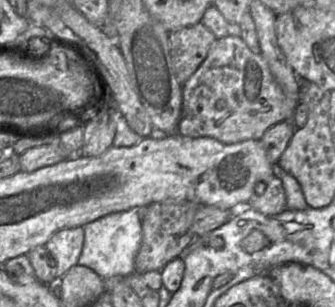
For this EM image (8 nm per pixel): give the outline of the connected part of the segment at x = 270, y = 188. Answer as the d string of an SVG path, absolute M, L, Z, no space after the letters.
M276 173L269 179L258 182L245 207L253 208L264 215L276 215L287 209L286 195L279 175Z

